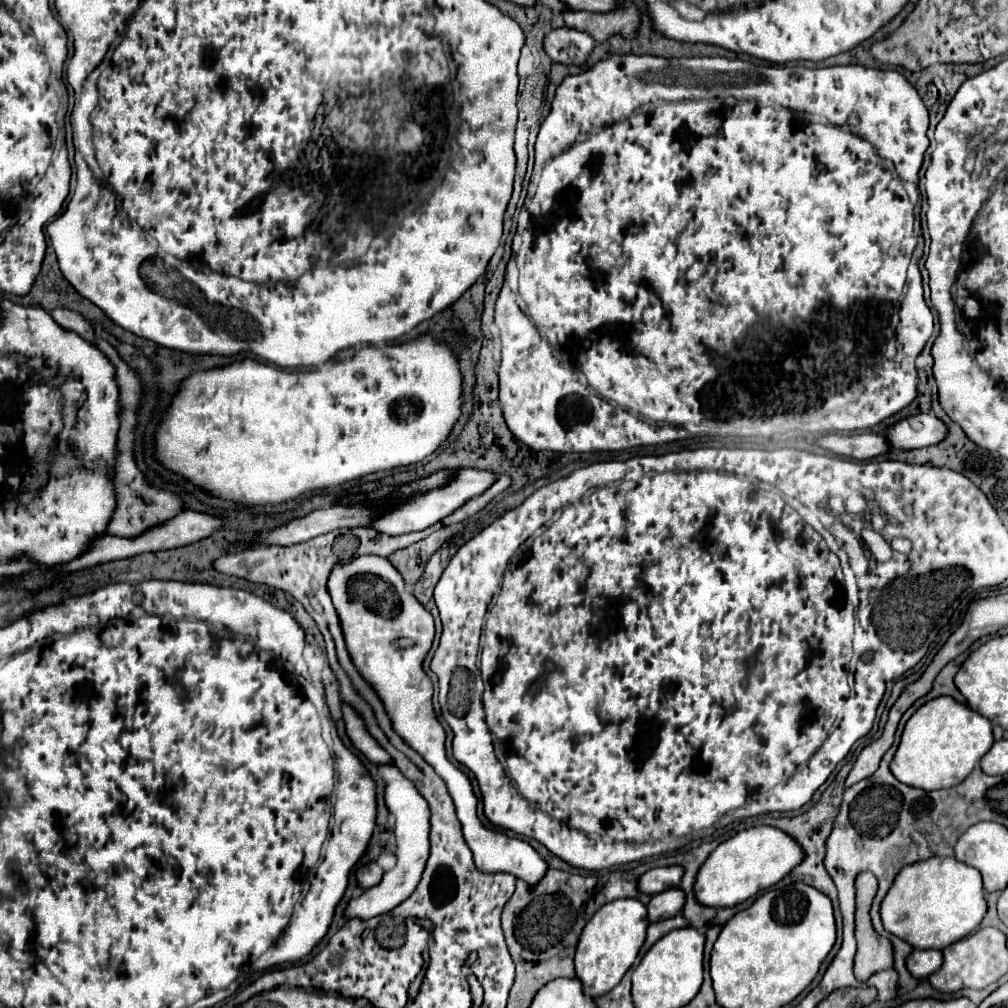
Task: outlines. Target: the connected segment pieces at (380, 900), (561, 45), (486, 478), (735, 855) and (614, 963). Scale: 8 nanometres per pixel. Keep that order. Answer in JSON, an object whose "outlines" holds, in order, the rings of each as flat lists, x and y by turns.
{"outlines":[[[378,764,378,772,384,780,384,802,390,810,390,814,394,814,396,824,394,824,394,836,396,836,396,866,388,872,384,872,382,882,378,886,372,886,364,892,360,892,358,896,354,896,346,910,344,910,344,918,360,918,360,920,368,920,374,918,378,914,384,914,392,908,396,908,402,900,406,900,412,890,416,890,426,860,430,856,430,808,428,802,420,796,420,792,414,788,414,784,400,774,400,770,394,764]],[[574,28,550,30,544,36,544,52,560,64,584,64,594,48,594,40]],[[468,468,468,470,462,470,448,486,444,488,436,488,432,492,426,492,426,494,418,494,418,496,412,496,410,500,406,502,400,502,400,508,394,508,390,510,386,516,378,518,372,526,384,534,390,534,390,536,398,536,398,534,408,534,408,532,416,532,416,530,424,530,432,524,436,524,440,518,446,518,448,514,452,514,456,508,460,508,466,500,470,498,476,498,480,496,482,492,486,492,486,488,490,488,492,484,496,482,496,474,494,472,488,472,488,470,474,470,474,468]],[[756,826,742,830,730,840,722,842,700,866,694,882,694,896,698,904,712,908,726,908,740,904,758,892,782,880,804,858,804,852,794,838,772,826]],[[632,898,604,904,604,908,600,908,600,912,592,916,592,920,584,926,574,956,576,978,582,982,582,992,586,996,600,998,622,980,622,976,634,964,640,946,644,944,646,928,648,928,646,906]]]}

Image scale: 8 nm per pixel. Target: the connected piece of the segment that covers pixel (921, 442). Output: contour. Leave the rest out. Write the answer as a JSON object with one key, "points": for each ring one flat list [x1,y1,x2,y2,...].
{"points":[[932,414,908,416,890,428,886,428,886,440,890,448,914,450,938,444,946,436,946,426]]}

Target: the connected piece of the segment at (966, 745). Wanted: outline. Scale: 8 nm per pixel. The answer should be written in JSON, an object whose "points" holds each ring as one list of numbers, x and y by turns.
{"points":[[940,696,922,704,906,722,898,750,890,762,890,772,896,780,914,788,950,788,960,784,972,772,980,758,990,750,992,742,992,722,954,698]]}

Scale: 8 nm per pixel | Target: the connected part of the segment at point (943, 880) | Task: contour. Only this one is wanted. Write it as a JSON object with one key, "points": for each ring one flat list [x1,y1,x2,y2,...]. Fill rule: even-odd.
{"points":[[934,856,908,864,896,874,888,900,880,904,880,918,884,928,908,942,918,950,944,950,960,938,972,934,986,914,986,898,982,888,982,876,976,868,968,868,954,858]]}

